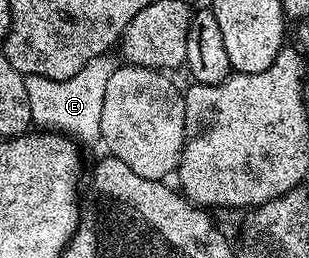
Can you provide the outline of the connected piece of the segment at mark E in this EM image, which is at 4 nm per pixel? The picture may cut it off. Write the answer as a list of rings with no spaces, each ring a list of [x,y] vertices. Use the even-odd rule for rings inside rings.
[[[102,54],[86,63],[74,76],[60,81],[47,76],[25,76],[25,90],[28,94],[29,110],[37,128],[67,133],[83,146],[103,144],[100,131],[101,112],[104,109],[105,88],[117,69],[113,56]]]

